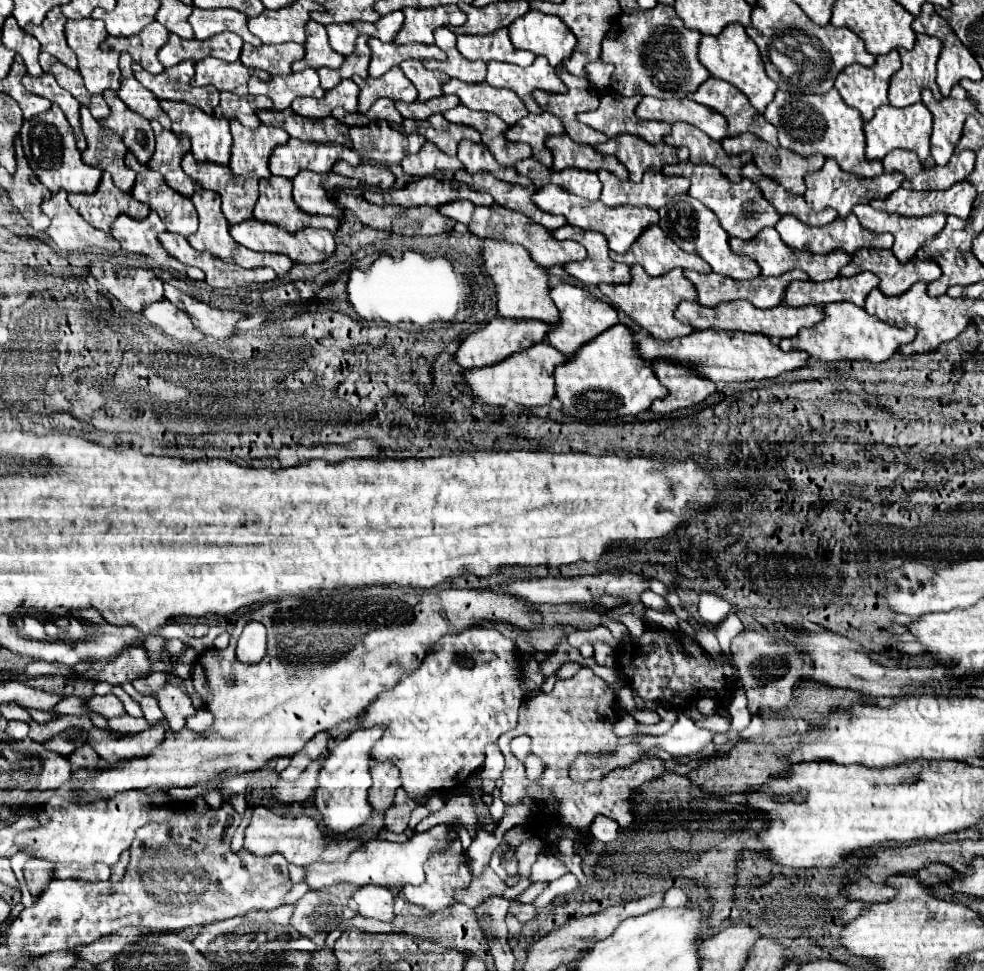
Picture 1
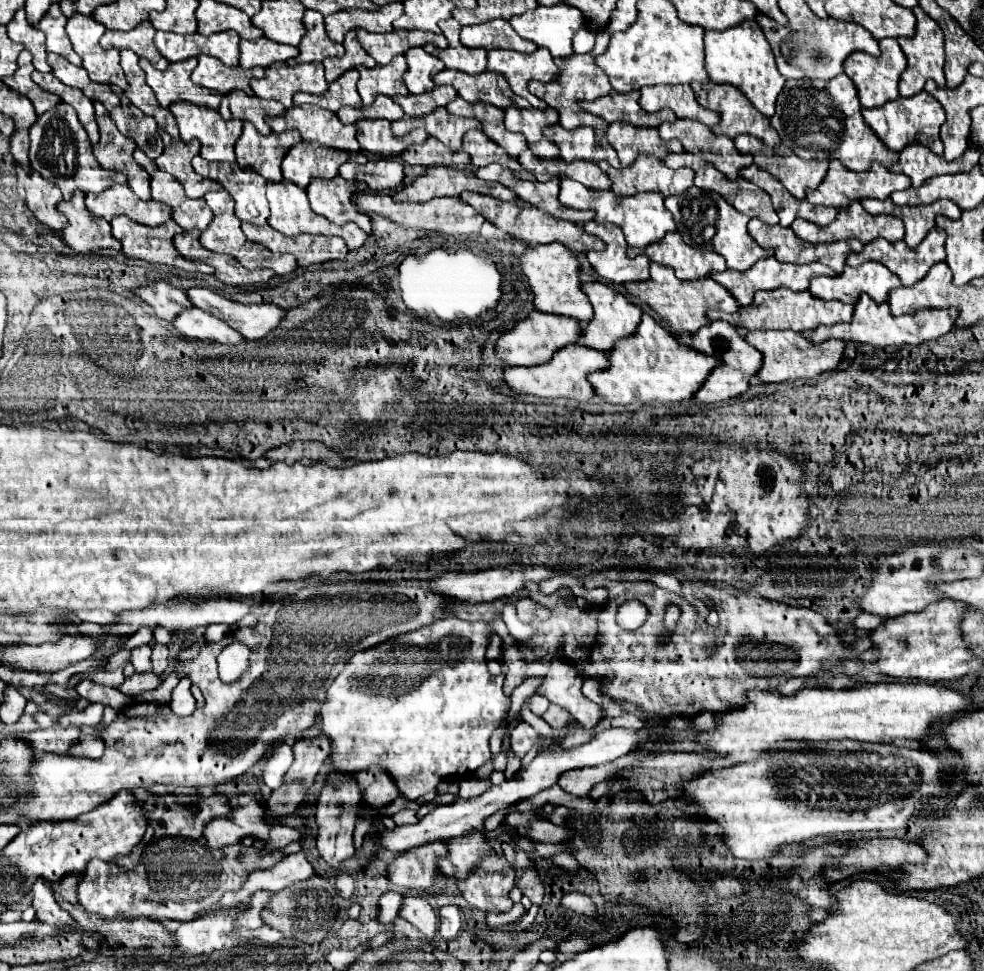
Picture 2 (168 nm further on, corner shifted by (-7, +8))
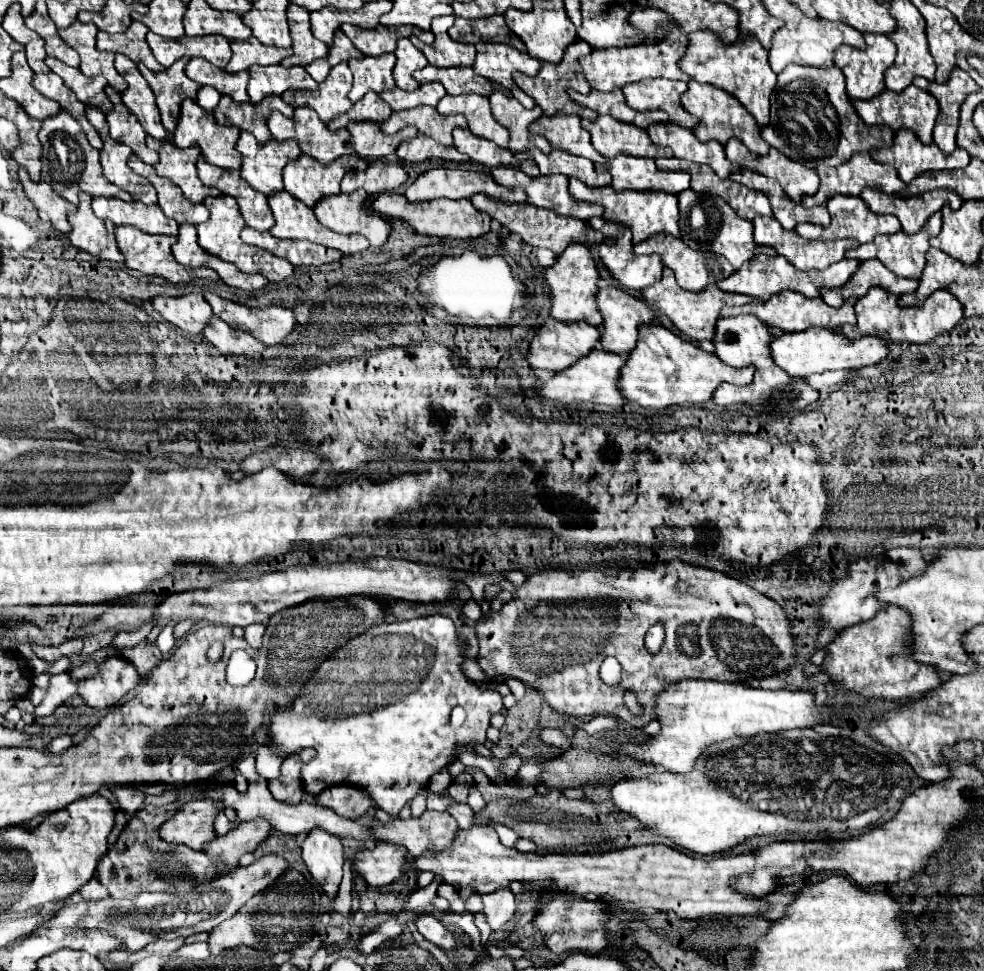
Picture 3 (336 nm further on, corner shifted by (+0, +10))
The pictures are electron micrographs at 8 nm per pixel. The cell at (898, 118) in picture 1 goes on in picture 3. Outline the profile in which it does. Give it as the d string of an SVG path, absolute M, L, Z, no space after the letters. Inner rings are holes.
M907 86L903 92L891 92L891 90L885 90L883 94L875 96L875 100L855 100L853 102L857 114L861 116L861 120L867 124L867 126L875 126L875 124L885 124L885 126L891 126L893 130L899 130L899 128L909 128L913 130L919 140L923 144L931 144L933 142L933 124L939 116L939 104L937 100L925 92L925 90L919 90L917 86Z

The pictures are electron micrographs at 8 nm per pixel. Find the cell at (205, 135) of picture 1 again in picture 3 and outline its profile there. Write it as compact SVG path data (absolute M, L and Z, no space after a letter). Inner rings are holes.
M183 100L183 108L181 108L181 114L179 114L179 124L175 126L175 132L173 132L175 146L179 146L179 148L199 146L203 160L207 160L209 164L215 164L215 166L225 168L225 170L239 170L241 168L241 156L233 148L237 138L239 138L239 128L221 126L195 100Z

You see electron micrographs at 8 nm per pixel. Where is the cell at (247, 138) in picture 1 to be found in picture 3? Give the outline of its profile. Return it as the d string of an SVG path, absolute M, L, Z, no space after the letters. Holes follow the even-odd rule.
M241 132L235 150L243 156L241 176L255 190L269 196L275 190L283 190L281 170L287 160L297 158L301 154L295 140L269 140L265 144L257 142L249 132Z

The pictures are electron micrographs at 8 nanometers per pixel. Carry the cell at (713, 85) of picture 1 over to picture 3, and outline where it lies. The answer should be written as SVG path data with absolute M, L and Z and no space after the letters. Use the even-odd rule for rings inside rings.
M689 80L689 90L681 96L681 104L687 112L691 112L693 116L701 120L697 126L701 128L701 132L695 130L695 136L699 140L719 140L721 144L727 144L729 138L739 138L755 154L769 152L771 146L761 138L759 126L755 124L755 120L751 120L751 114L735 100L735 96L727 96L723 88L715 88L711 84L699 84L695 80Z

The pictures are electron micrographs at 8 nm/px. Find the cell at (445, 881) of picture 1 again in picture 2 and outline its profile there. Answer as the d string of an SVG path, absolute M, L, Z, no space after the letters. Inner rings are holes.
M430 842L424 846L416 846L412 850L406 850L402 854L396 854L396 858L386 866L386 876L392 884L426 890L432 888L432 884L438 882L438 858L446 854L444 842Z

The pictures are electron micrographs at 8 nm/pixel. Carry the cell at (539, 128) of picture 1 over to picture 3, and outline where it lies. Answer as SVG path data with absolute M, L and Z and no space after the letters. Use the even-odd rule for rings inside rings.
M493 92L489 96L489 102L491 102L495 120L501 126L505 126L511 134L511 140L509 140L511 152L523 152L531 146L537 146L543 152L551 150L551 144L543 136L535 136L529 132L529 124L539 120L539 116L543 116L543 110L539 106L535 106L533 110L527 110L515 98L507 98L501 92Z

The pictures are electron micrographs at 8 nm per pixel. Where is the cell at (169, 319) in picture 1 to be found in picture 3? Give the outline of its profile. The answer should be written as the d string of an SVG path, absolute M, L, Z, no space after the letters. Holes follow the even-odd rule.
M213 316L209 320L209 324L207 324L207 328L203 328L203 336L221 354L253 356L253 354L261 354L265 350L265 344L255 340L249 332L243 332L243 330L237 330L237 328L229 328L229 324L225 324L217 316Z

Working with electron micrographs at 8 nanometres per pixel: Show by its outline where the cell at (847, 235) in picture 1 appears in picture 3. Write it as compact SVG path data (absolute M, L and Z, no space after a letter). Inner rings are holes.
M833 196L827 202L827 210L831 214L831 224L827 228L823 226L815 226L815 224L797 224L795 232L799 236L803 236L805 240L839 240L839 238L855 238L861 244L863 242L871 242L875 236L879 234L895 234L901 230L901 224L895 216L879 216L873 214L865 202L859 196Z

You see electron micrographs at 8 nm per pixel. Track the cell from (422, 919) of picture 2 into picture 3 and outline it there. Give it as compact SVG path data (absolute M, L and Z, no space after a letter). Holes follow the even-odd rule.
M419 914L417 918L417 930L421 932L421 936L429 942L433 942L435 946L443 948L443 950L453 950L455 948L455 938L453 934L433 916L433 914Z

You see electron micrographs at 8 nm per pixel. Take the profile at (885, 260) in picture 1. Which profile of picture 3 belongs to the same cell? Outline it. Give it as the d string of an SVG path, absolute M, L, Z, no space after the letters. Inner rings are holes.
M925 230L909 236L905 232L877 236L869 244L861 244L855 250L847 250L847 258L881 260L891 272L903 278L919 278L927 264L925 254L929 250L929 234Z

